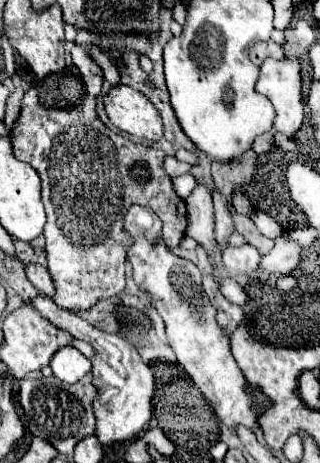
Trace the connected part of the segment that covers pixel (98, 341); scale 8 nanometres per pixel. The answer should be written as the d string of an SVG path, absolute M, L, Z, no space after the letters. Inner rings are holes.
M37 296L31 300L31 304L47 318L51 324L55 324L61 330L71 332L75 338L89 342L95 348L95 358L91 374L93 384L99 388L97 398L93 400L93 414L97 420L95 436L103 446L111 446L115 442L123 442L133 438L143 430L143 426L149 422L153 414L153 392L155 392L155 378L153 372L147 368L147 364L141 360L137 350L123 338L105 334L85 322L83 318L75 316L69 310L61 310L49 296Z

